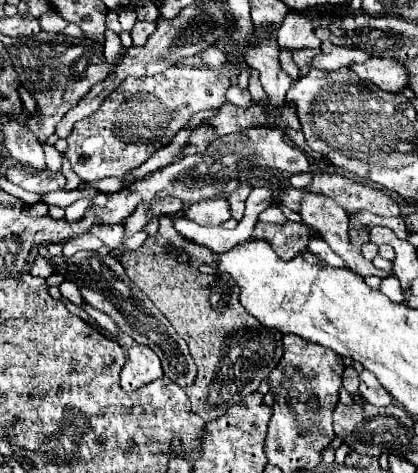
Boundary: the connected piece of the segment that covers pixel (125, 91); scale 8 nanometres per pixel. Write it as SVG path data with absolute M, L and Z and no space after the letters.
M171 66L155 78L127 78L103 100L95 114L73 126L73 132L67 136L69 148L65 156L73 172L85 182L125 176L129 170L141 166L153 150L167 146L171 136L175 136L195 112L219 108L225 102L229 86L231 80L227 74L213 68Z

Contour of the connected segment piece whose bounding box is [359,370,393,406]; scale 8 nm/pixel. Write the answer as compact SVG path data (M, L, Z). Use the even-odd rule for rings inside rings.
M363 370L363 372L359 374L359 378L361 378L359 392L361 392L361 396L363 396L365 400L369 400L369 402L375 404L375 406L387 406L387 404L391 404L393 398L387 394L387 390L385 390L381 384L377 384L377 380L373 378L371 372Z

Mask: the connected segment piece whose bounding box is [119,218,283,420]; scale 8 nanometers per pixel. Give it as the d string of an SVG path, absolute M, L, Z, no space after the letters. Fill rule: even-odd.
M159 218L159 230L155 236L149 236L145 244L133 252L125 252L121 258L123 268L127 268L127 276L149 296L149 300L167 316L175 332L187 342L191 356L195 356L197 364L197 378L193 386L189 386L185 392L189 396L189 402L193 406L193 412L199 414L203 420L215 420L221 416L227 408L243 400L243 396L257 392L257 386L267 378L267 374L277 366L283 344L279 332L271 332L271 328L263 328L253 316L247 316L245 308L239 304L239 286L219 286L219 274L201 274L199 264L211 264L215 268L215 252L207 246L201 246L193 240L183 238L177 230L171 218ZM167 248L187 248L187 256L191 256L191 264L183 264L175 260L173 252L167 252Z

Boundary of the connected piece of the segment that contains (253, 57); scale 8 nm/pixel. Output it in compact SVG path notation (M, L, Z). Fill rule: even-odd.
M263 40L253 44L251 48L243 48L245 62L259 72L265 96L271 100L271 104L283 106L283 98L291 86L291 78L281 70L277 54L279 46L275 40Z

